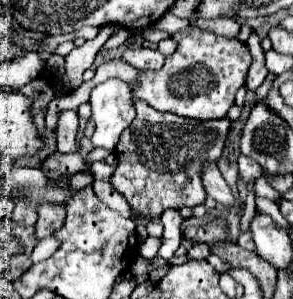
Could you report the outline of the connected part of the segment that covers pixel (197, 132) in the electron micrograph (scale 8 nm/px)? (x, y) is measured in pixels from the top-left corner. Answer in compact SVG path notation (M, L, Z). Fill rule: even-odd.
M135 102L135 110L137 110L137 116L135 116L133 124L121 134L121 140L115 148L119 164L111 176L113 188L129 200L129 204L133 206L133 212L139 216L135 220L135 224L147 224L149 220L159 218L165 208L179 210L183 206L193 208L193 206L203 204L205 188L201 182L201 172L203 172L205 164L217 162L221 158L231 120L229 118L217 118L217 120L183 118L183 116L177 116L171 112L159 112L145 102Z

